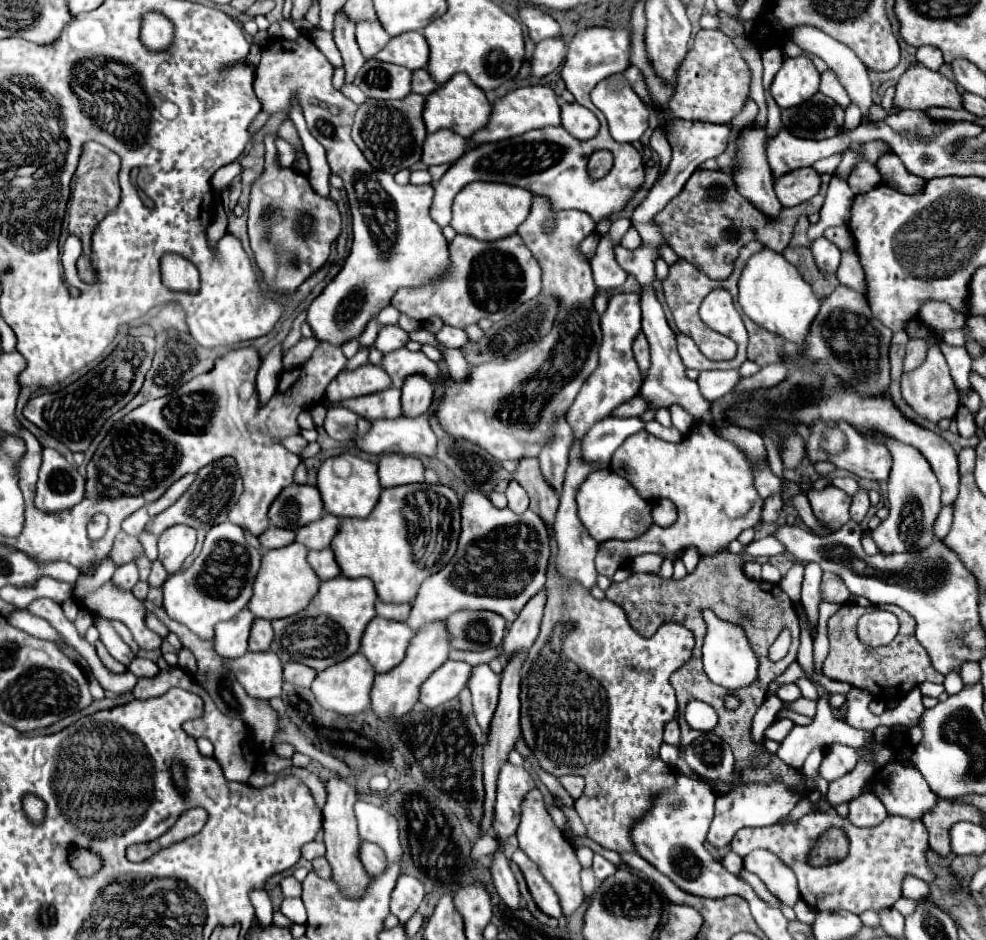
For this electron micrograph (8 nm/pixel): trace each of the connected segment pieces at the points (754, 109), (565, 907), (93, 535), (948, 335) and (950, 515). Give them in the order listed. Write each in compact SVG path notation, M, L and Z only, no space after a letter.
M749 97L742 111L731 122L732 133L735 135L747 128L754 121L758 111L758 105Z
M532 789L522 799L522 815L520 815L520 825L518 825L516 837L520 841L520 849L534 863L538 863L540 873L548 879L548 883L558 893L564 915L572 915L584 903L584 893L582 893L582 885L580 885L580 869L582 869L582 865L576 859L576 853L570 847L570 843L566 841L566 837L562 835L562 831L554 825L552 817L548 815L548 811L544 807L542 793L538 789Z
M96 514L88 524L88 536L90 539L100 539L104 536L108 527L108 518L104 514Z
M954 329L954 331L946 331L942 337L944 343L953 346L964 346L966 344L966 335L964 331L960 329Z
M950 505L950 507L944 507L942 511L940 511L940 515L938 515L938 523L934 525L934 533L938 535L938 537L946 537L946 533L950 531L950 527L952 527L952 519L954 519L954 511L952 511L954 507Z

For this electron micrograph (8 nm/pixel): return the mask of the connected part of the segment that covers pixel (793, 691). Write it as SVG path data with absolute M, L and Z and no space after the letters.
M794 683L782 685L776 695L785 702L795 701L802 696L799 687Z

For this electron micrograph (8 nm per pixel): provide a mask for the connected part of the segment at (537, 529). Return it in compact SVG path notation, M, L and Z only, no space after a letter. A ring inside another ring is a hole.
M470 491L464 495L464 501L461 502L458 551L442 571L430 575L430 579L422 583L412 603L412 611L410 617L406 619L406 625L416 631L430 619L446 619L450 613L458 609L488 609L512 623L526 605L526 601L544 587L544 569L548 565L548 557L550 557L550 547L546 539L546 527L542 521L538 521L538 515L534 515L530 509L524 515L514 515L510 509L496 509L486 495L478 491Z

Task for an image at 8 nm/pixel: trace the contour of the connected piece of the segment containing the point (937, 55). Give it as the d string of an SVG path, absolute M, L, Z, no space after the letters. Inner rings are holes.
M918 47L918 53L916 53L916 61L922 63L924 67L932 69L932 71L938 71L940 65L944 63L942 59L942 53L934 47Z

